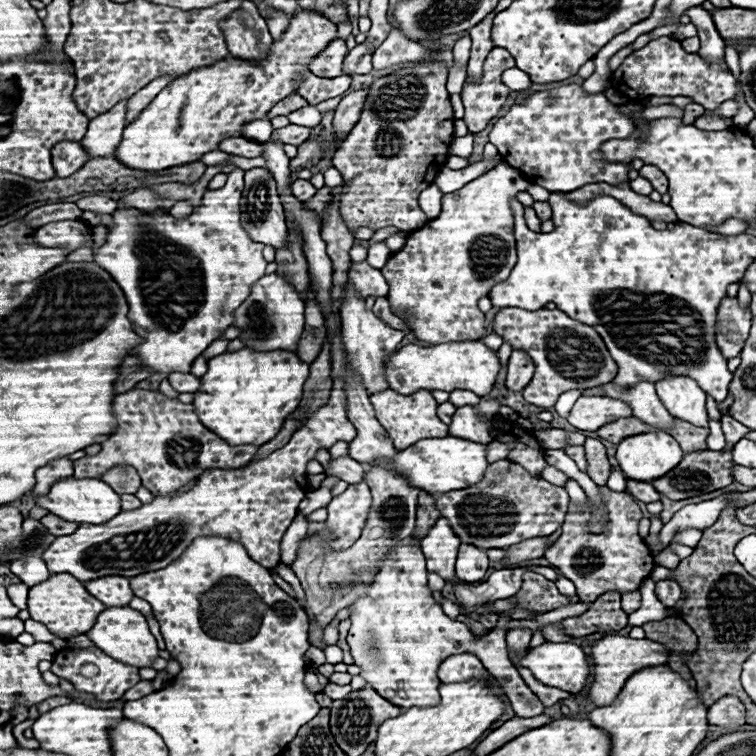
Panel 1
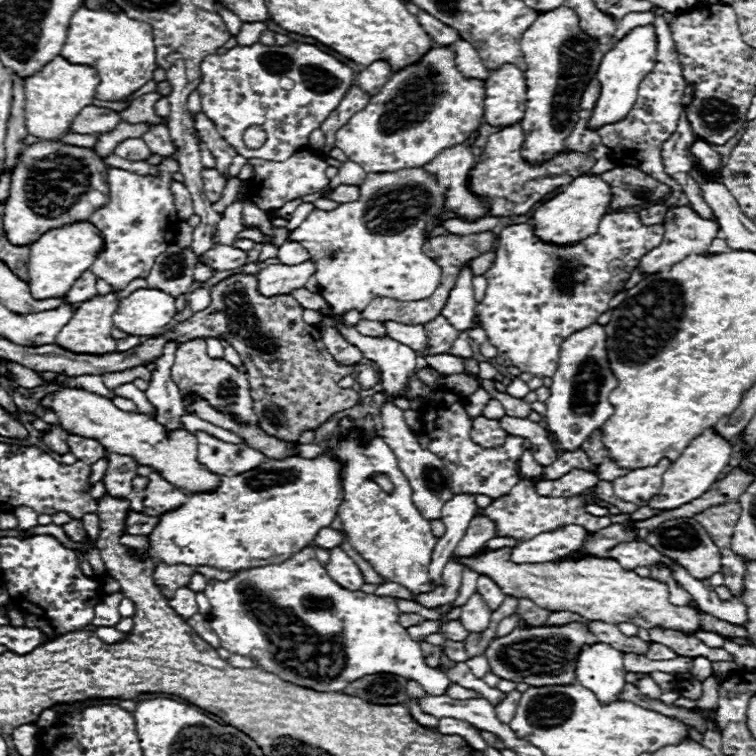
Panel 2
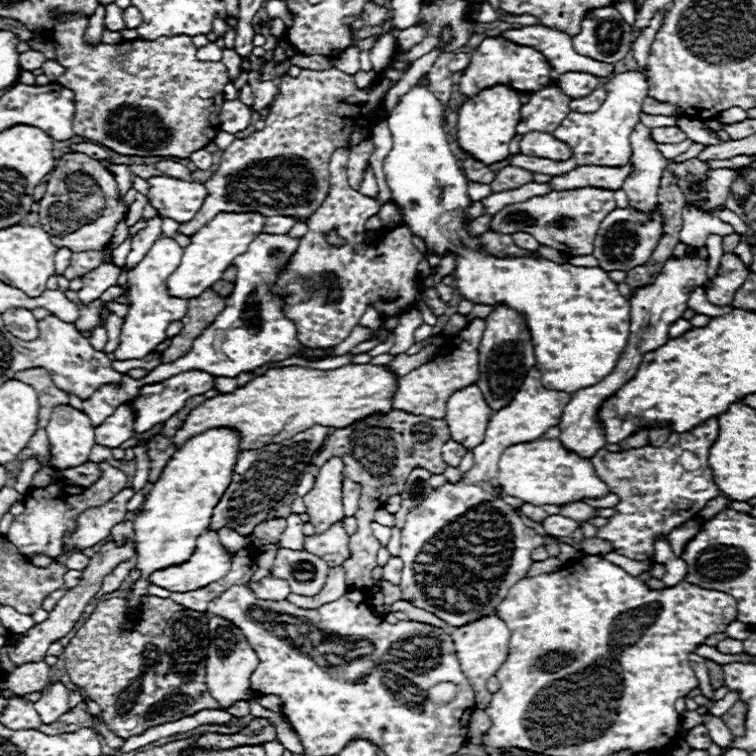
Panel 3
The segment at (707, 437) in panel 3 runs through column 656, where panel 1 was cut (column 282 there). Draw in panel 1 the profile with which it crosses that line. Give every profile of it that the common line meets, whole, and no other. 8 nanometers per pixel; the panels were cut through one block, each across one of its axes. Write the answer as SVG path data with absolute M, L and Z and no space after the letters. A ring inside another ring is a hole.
M336 378L328 404L318 408L284 448L240 468L208 468L186 492L182 486L172 494L154 496L150 504L120 512L104 524L80 524L74 534L58 536L44 552L48 570L72 574L80 582L100 576L132 578L172 564L200 536L224 536L240 542L254 562L266 568L276 566L280 562L280 540L302 500L296 486L306 488L306 464L316 458L320 448L330 450L332 444L350 442L356 436L344 404L344 380Z

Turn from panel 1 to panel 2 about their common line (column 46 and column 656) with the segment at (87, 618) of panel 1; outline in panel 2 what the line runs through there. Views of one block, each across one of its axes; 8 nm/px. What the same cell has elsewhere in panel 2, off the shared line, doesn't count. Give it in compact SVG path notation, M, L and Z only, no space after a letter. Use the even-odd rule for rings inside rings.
M502 548L496 552L484 552L482 556L464 558L464 564L474 568L478 574L486 574L500 588L504 594L516 598L530 598L536 600L542 608L554 610L568 610L576 612L588 620L602 620L608 624L632 622L638 628L670 628L684 634L694 634L696 630L720 634L726 640L732 638L746 638L746 630L742 626L732 626L724 620L714 618L712 614L702 612L698 606L672 606L668 602L668 586L654 578L642 578L632 570L622 568L612 558L594 558L586 556L580 560L562 560L562 562L544 562L544 564L512 564L510 562L510 548Z

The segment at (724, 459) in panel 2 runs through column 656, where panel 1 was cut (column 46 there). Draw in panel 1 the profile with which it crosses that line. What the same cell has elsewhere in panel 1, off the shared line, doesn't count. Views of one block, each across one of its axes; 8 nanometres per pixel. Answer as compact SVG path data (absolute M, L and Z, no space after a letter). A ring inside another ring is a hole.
M64 478L58 480L56 484L52 484L50 492L46 496L32 496L32 490L26 492L28 498L32 498L36 502L36 506L46 508L48 512L54 512L56 516L64 518L64 520L72 520L72 522L88 522L88 524L102 524L112 520L112 516L116 516L122 508L120 508L120 496L102 480L98 478Z

